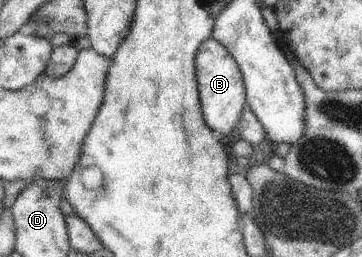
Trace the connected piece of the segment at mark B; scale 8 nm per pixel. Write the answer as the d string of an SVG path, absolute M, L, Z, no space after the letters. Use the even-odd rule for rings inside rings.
M211 36L201 43L194 60L198 98L205 123L213 132L229 135L238 127L241 114L247 107L243 74L229 51Z

